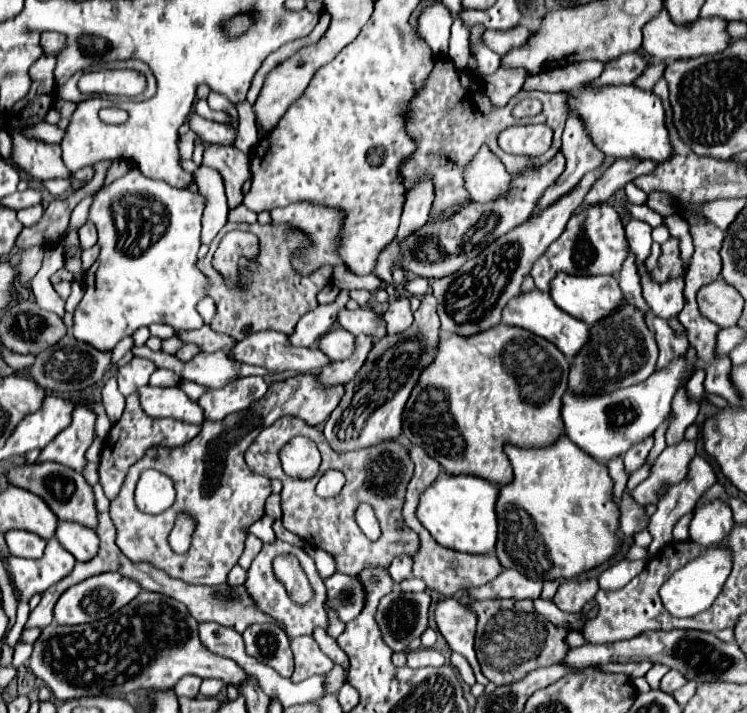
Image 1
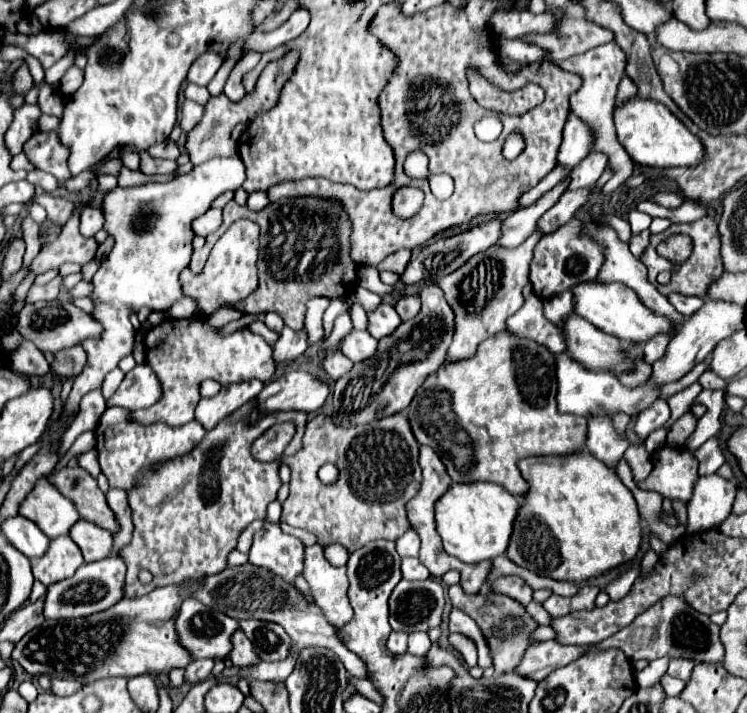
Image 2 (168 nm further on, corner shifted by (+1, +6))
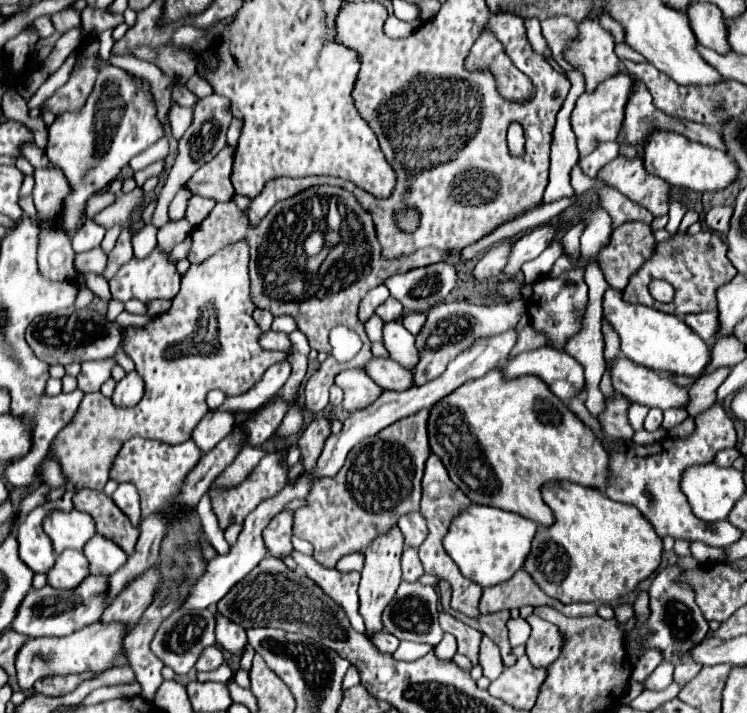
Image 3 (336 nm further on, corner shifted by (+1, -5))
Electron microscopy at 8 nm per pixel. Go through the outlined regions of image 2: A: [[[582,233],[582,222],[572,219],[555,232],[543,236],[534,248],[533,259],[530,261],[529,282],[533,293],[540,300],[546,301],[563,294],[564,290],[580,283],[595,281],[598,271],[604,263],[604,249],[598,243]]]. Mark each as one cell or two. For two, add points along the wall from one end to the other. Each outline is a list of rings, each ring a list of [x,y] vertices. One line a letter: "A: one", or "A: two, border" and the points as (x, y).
A: one

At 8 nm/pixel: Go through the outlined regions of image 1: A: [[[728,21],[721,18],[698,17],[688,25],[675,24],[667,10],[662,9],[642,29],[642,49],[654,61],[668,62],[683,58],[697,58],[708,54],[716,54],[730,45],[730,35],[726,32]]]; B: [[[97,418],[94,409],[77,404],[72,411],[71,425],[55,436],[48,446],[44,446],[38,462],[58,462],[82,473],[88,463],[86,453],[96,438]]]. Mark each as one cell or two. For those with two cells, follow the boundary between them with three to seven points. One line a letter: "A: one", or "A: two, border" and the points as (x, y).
A: one
B: one

